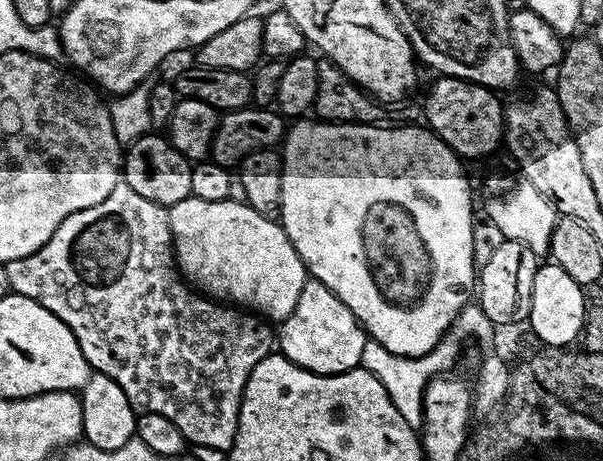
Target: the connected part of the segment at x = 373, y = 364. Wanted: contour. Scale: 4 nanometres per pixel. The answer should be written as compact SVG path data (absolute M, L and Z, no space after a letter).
M467 305L463 311L458 312L458 319L454 322L453 329L447 331L442 340L428 354L420 357L404 357L390 353L388 349L384 349L384 345L380 345L374 339L367 338L360 364L361 370L372 373L378 378L380 385L384 385L392 405L396 405L400 417L404 417L404 421L408 421L410 427L418 429L422 426L422 397L426 393L426 386L429 385L431 379L449 372L453 368L450 366L458 359L457 331L471 331L472 334L486 339L489 337L490 331L492 332L492 324L481 307Z

